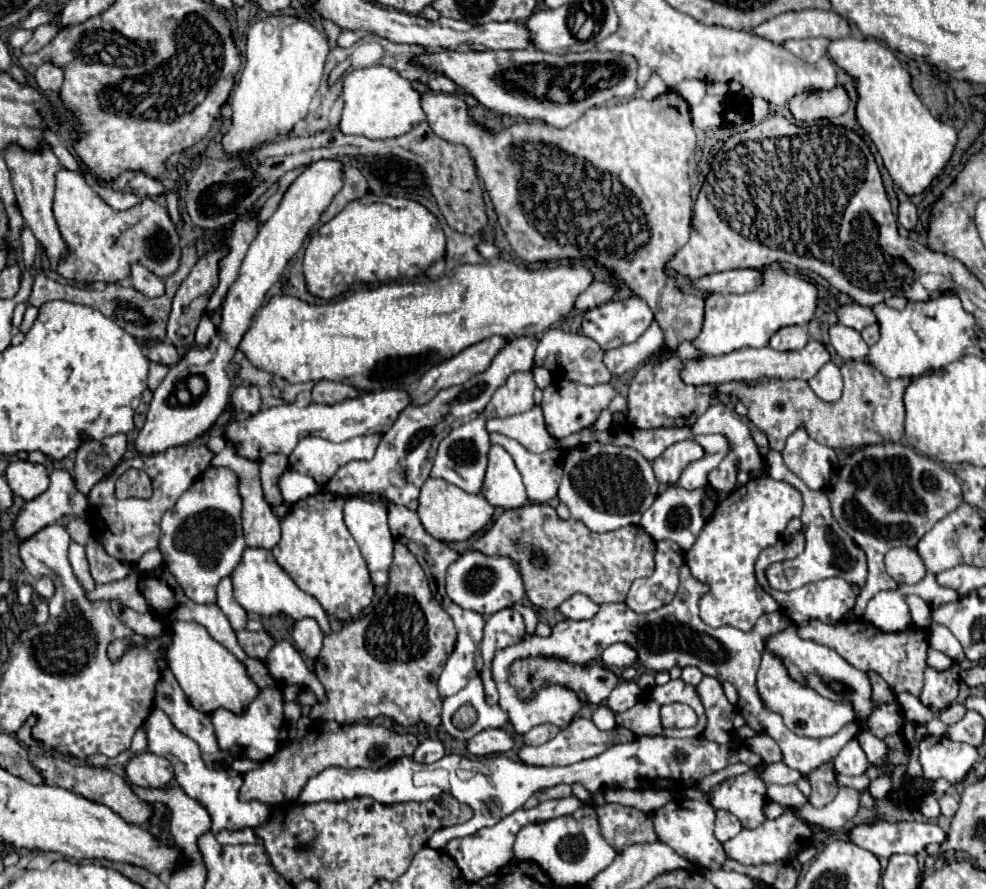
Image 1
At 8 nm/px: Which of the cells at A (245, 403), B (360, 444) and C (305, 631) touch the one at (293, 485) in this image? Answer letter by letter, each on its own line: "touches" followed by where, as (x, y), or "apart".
A: apart
B: touches (308, 475)
C: apart

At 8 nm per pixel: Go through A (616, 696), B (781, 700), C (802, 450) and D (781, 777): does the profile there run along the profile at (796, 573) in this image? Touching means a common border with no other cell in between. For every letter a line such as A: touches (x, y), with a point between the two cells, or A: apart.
A: apart
B: apart
C: touches (797, 475)
D: apart

